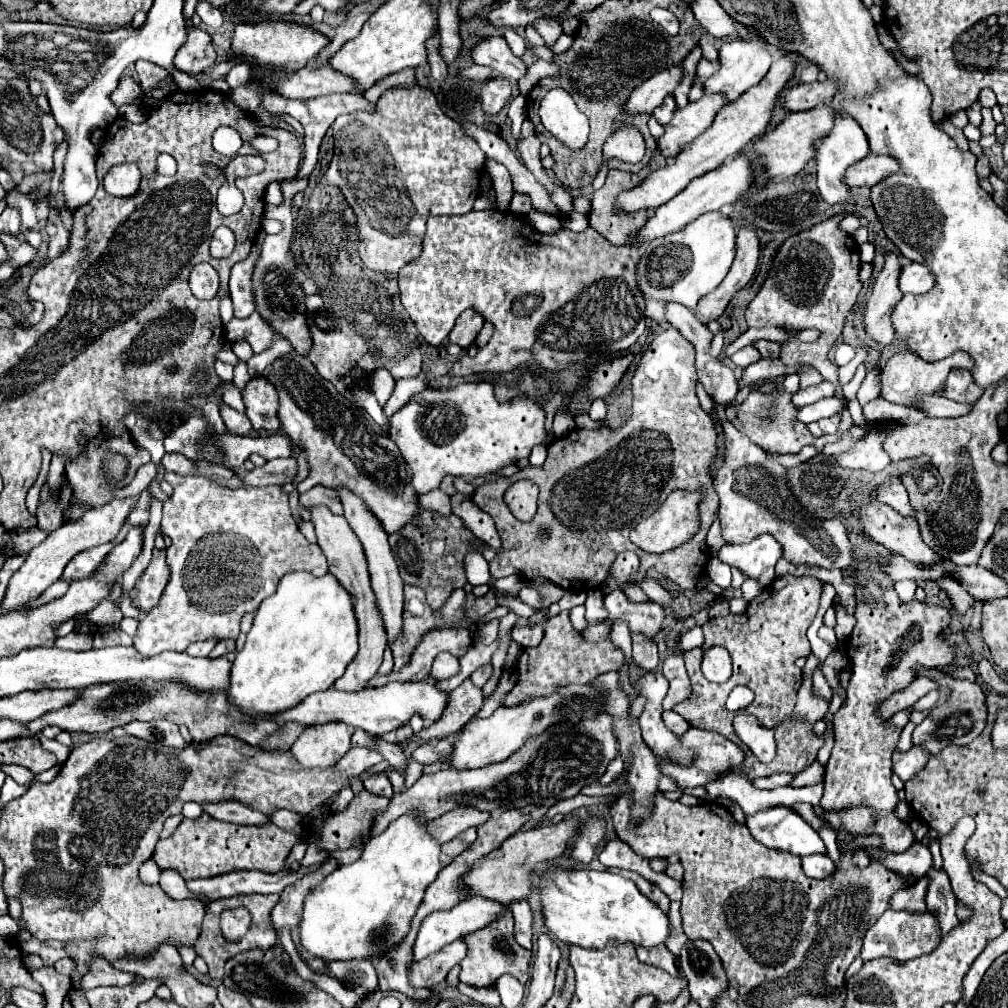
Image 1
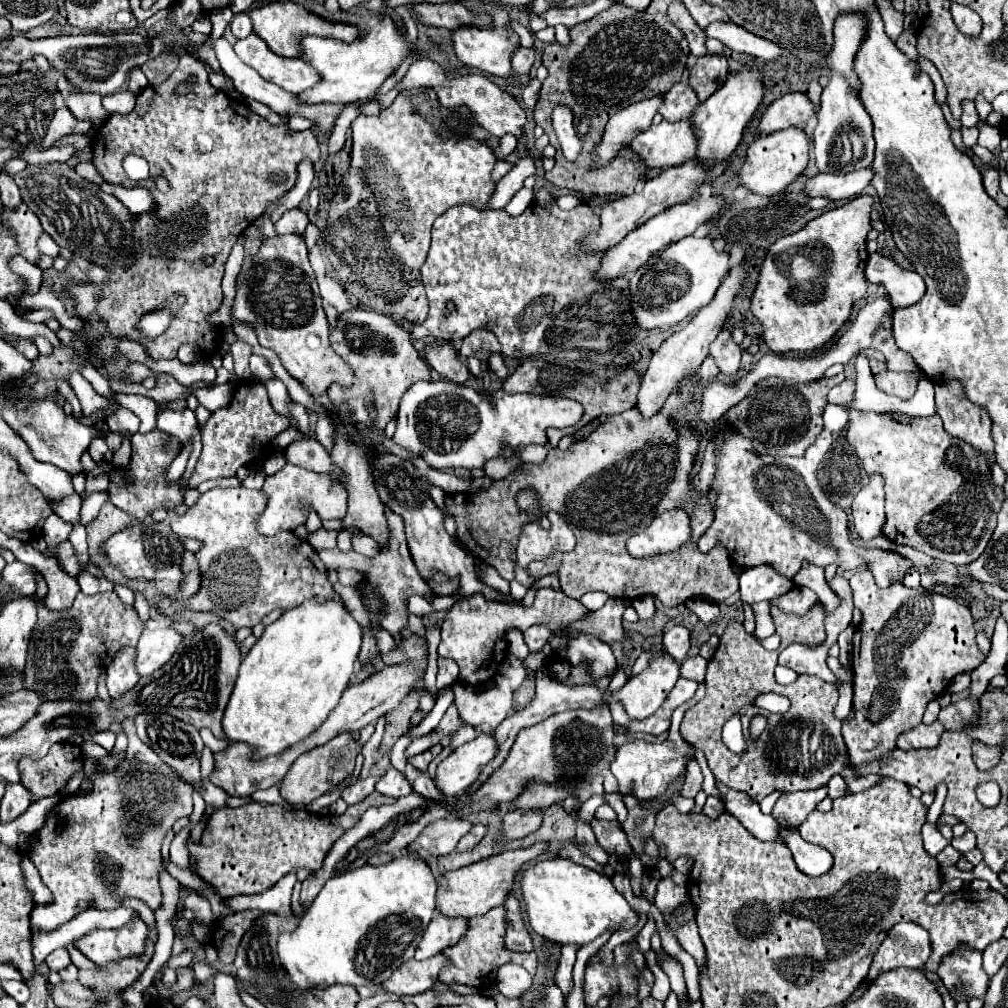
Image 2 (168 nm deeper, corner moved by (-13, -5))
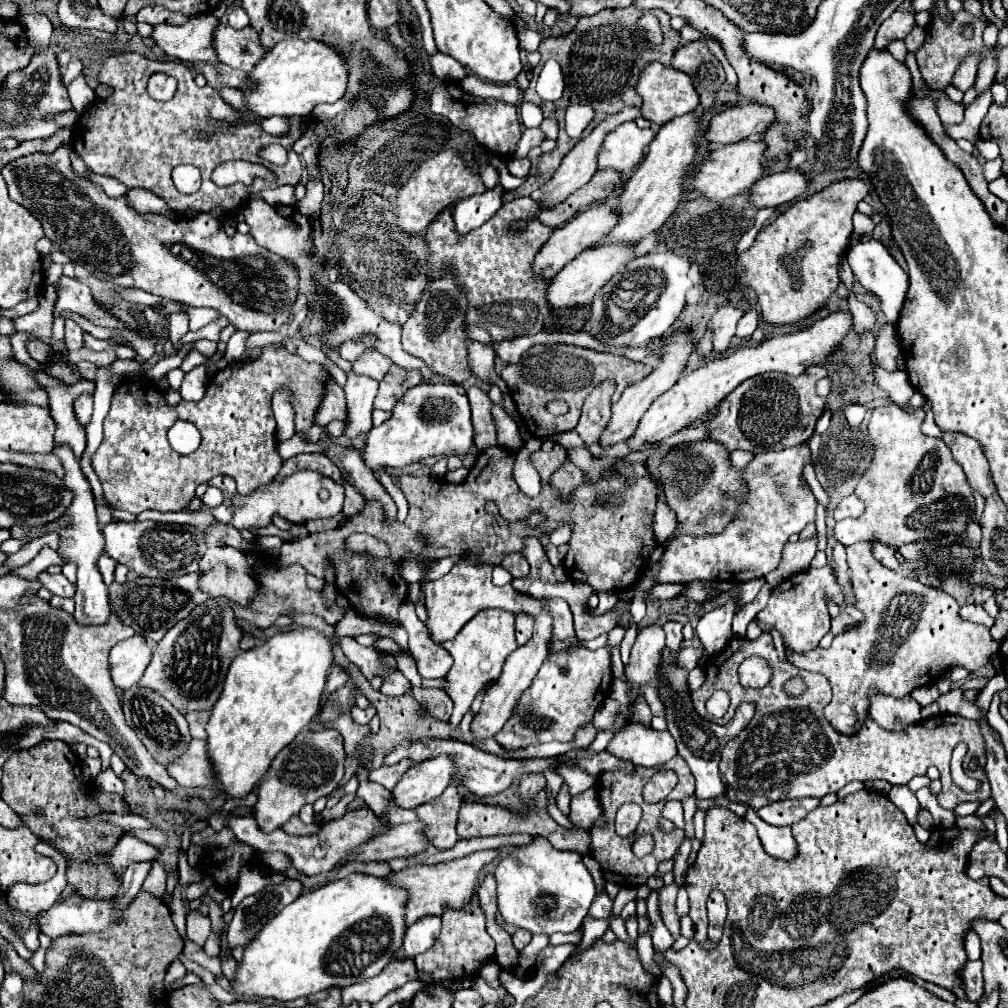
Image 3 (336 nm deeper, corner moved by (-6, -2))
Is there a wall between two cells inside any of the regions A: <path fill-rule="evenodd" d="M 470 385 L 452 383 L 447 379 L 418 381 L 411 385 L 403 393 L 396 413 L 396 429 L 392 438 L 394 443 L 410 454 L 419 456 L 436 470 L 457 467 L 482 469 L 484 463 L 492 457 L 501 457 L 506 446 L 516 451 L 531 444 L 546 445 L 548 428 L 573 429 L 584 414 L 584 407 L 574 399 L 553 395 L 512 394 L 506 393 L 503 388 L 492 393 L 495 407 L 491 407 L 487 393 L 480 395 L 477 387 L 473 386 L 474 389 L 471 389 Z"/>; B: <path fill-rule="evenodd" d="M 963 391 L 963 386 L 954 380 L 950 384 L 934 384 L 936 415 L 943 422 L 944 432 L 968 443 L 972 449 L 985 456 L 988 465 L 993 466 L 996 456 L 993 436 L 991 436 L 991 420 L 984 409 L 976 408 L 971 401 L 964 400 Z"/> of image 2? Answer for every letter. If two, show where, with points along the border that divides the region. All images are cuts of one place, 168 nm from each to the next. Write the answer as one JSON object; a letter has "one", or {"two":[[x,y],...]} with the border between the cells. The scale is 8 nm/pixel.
{"A":"one","B":"one"}

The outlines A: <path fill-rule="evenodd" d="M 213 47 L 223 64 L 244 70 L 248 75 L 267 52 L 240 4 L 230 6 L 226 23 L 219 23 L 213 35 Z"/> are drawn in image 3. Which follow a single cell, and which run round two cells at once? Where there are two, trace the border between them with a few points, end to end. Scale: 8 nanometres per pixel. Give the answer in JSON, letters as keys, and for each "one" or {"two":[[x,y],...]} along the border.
{"A":{"two":[[225,23],[236,29],[249,25]]}}

